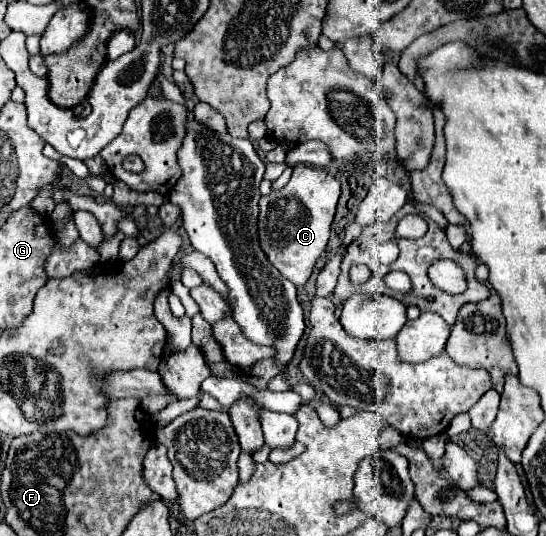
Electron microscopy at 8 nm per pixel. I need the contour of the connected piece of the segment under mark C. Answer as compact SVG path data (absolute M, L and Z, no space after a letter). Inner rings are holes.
M297 164L293 168L291 180L281 190L275 190L267 196L261 196L261 200L259 200L259 246L267 254L269 262L295 286L303 286L309 280L317 258L327 248L327 240L331 234L331 224L333 224L339 194L341 194L341 184L333 174L325 172L323 168Z

